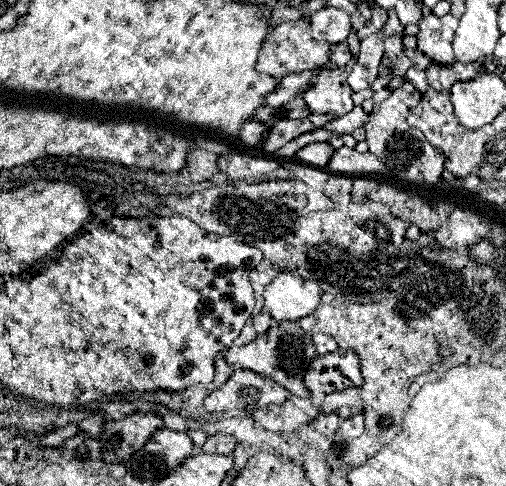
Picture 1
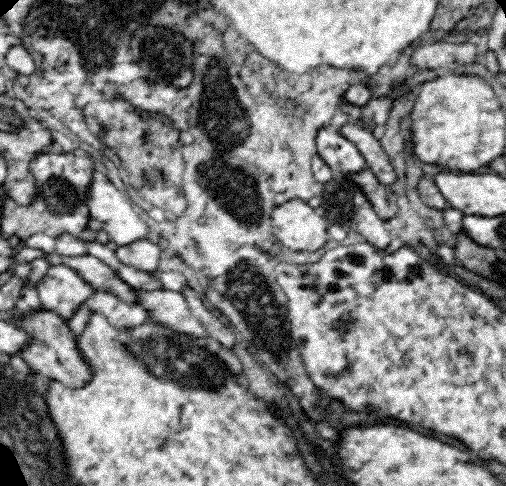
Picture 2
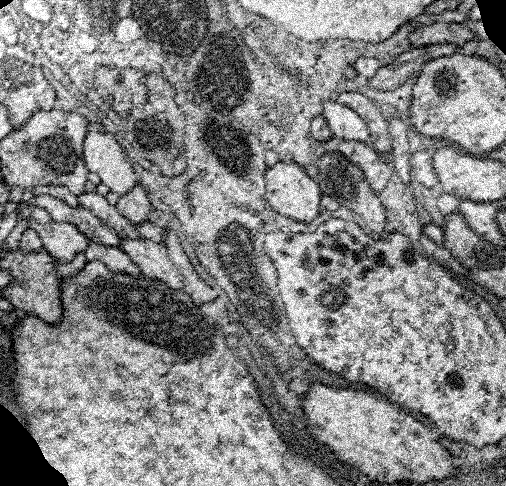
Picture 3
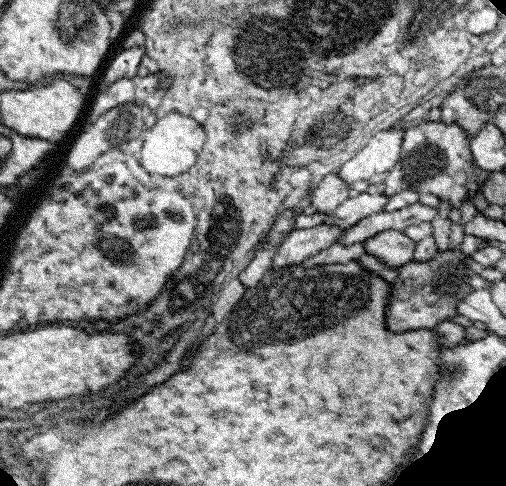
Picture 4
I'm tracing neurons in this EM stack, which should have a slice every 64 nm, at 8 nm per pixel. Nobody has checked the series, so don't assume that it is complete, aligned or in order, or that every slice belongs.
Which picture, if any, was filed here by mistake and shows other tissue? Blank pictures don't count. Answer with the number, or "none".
none

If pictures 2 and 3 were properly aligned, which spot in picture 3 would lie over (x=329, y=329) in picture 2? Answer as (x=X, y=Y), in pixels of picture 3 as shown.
(x=317, y=299)

